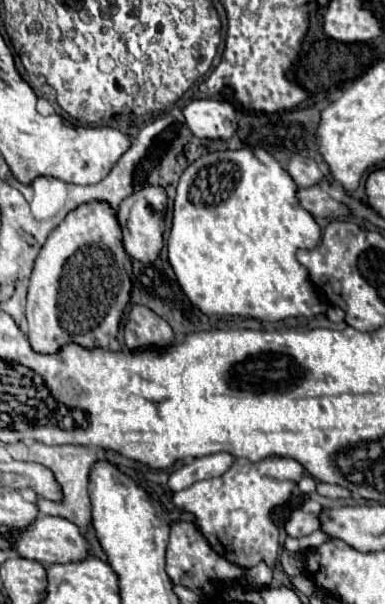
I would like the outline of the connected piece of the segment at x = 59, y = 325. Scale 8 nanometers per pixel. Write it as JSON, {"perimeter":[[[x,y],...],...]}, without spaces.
{"perimeter":[[[89,201],[89,203],[83,203],[79,207],[75,207],[61,223],[55,231],[51,231],[51,235],[47,237],[45,245],[41,247],[37,259],[35,259],[35,267],[33,267],[33,273],[29,277],[29,289],[27,289],[27,307],[25,307],[25,315],[27,315],[27,325],[29,325],[29,343],[33,347],[35,353],[41,353],[41,355],[53,355],[53,353],[59,353],[59,349],[67,343],[77,343],[85,349],[95,349],[95,347],[109,347],[109,341],[117,337],[119,333],[119,323],[123,319],[123,313],[129,305],[129,299],[131,299],[131,259],[129,255],[125,253],[125,247],[123,247],[123,235],[121,235],[121,227],[119,227],[119,221],[117,221],[117,211],[107,203],[107,201]]]}

